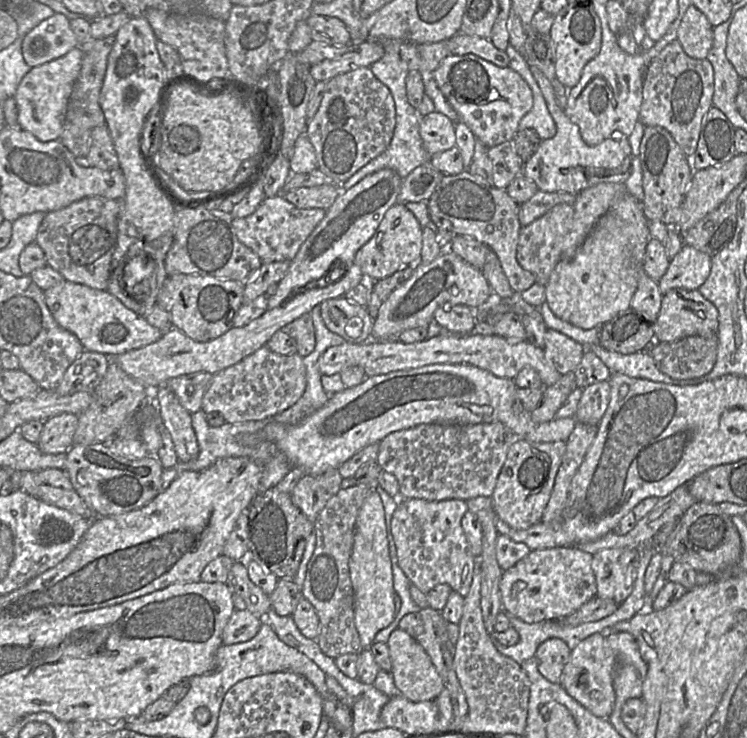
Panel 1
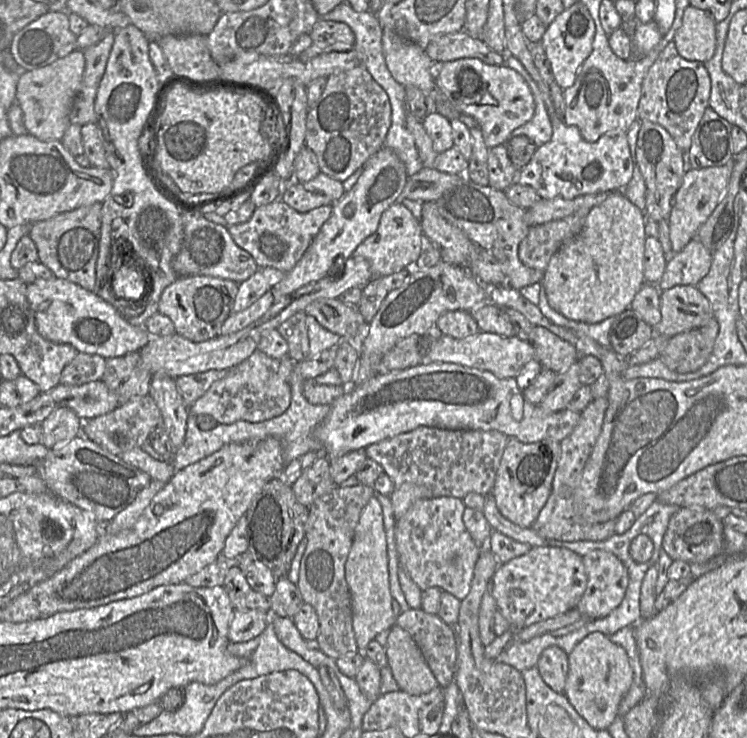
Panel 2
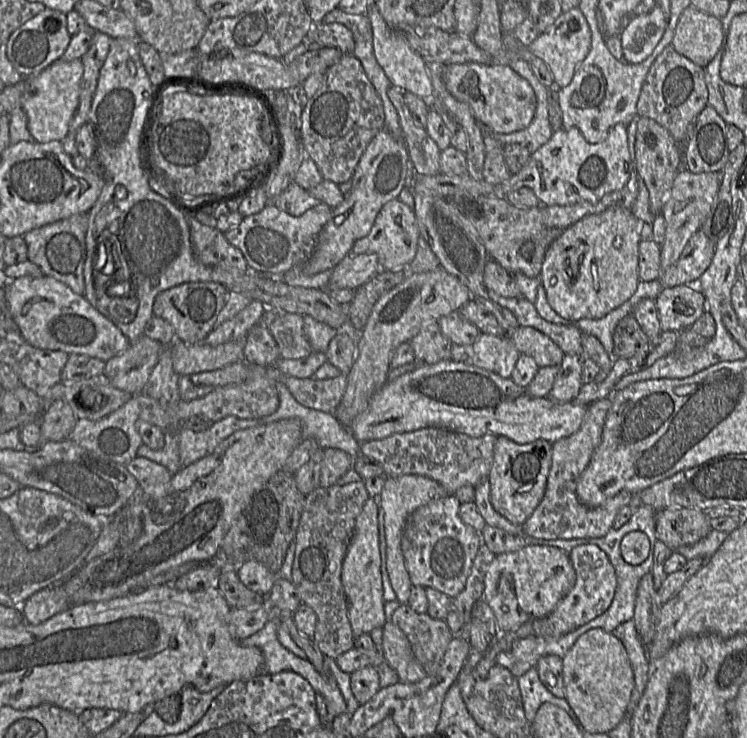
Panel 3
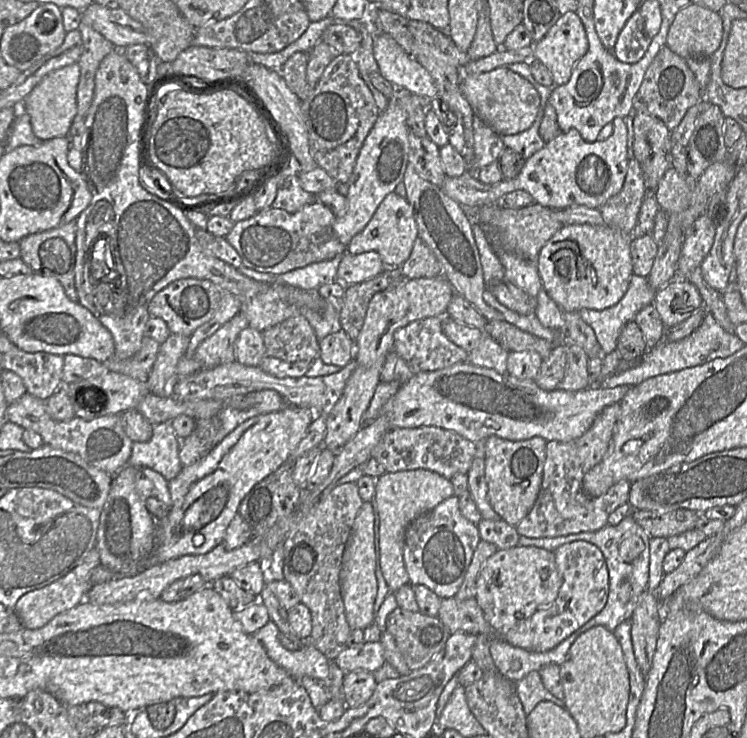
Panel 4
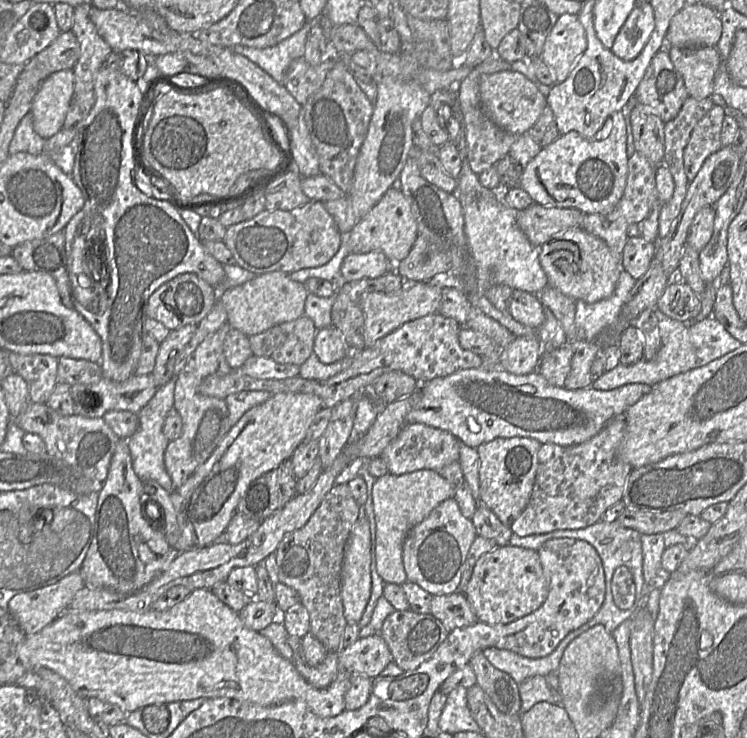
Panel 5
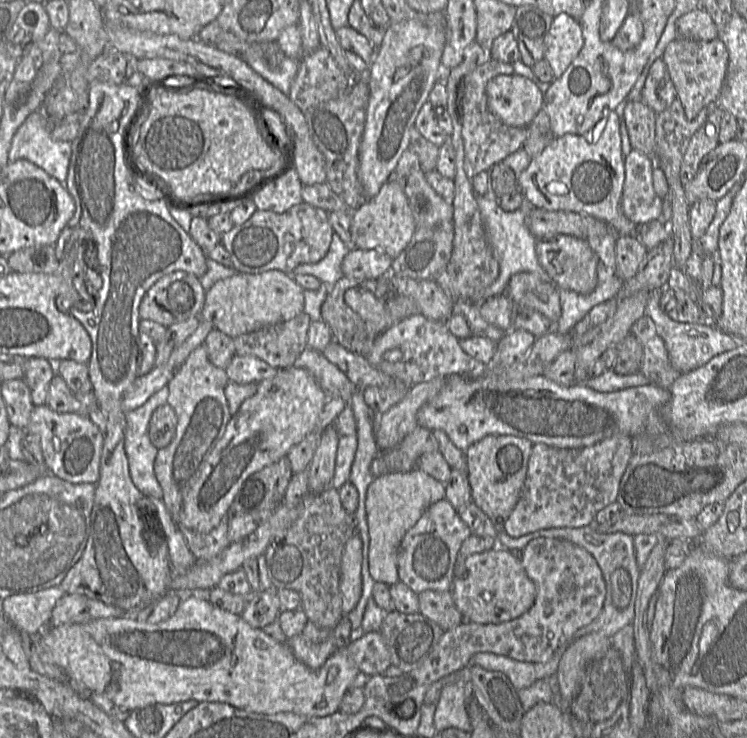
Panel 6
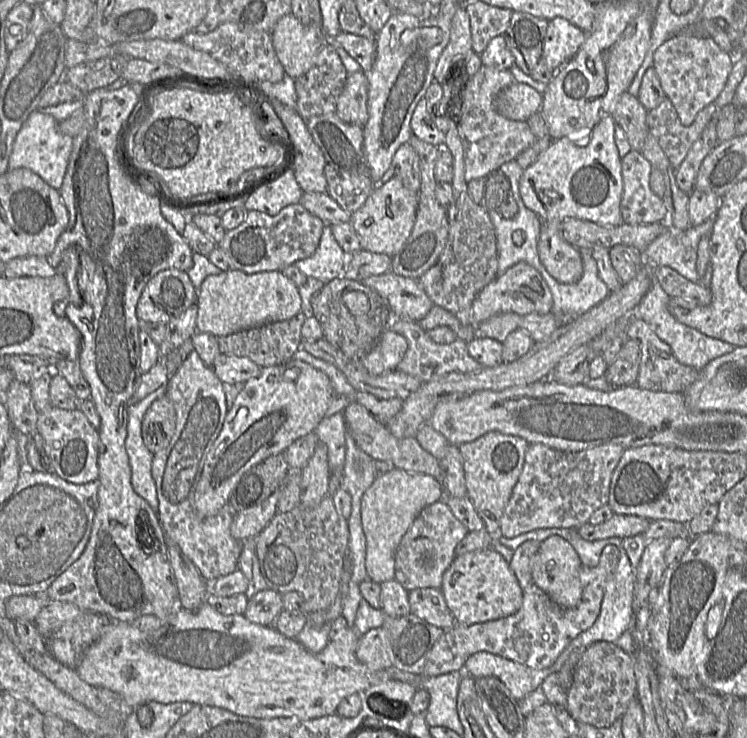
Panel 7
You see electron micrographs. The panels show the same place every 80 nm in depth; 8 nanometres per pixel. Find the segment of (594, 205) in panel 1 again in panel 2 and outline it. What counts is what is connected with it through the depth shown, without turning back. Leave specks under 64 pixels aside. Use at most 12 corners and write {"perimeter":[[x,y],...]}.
{"perimeter":[[589,211],[531,226],[520,261],[544,272],[560,247],[581,231]]}

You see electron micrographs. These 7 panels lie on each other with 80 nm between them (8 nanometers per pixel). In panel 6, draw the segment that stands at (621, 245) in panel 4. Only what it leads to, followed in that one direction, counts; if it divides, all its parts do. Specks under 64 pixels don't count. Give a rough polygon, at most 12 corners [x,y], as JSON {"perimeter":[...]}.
{"perimeter":[[586,239],[537,242],[539,263],[560,289],[597,285],[599,259]]}

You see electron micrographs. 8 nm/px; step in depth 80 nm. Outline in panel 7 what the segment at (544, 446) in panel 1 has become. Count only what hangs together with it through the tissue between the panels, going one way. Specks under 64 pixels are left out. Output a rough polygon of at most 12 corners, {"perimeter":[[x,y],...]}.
{"perimeter":[[491,431],[458,446],[467,497],[496,535],[529,443]]}

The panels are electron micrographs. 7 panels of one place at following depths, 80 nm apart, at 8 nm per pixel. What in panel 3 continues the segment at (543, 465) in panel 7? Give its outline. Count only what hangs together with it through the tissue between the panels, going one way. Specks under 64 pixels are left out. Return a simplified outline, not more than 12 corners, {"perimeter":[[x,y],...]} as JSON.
{"perimeter":[[610,397],[552,443],[545,493],[521,526],[542,540],[601,538],[632,493],[596,508],[576,495]]}

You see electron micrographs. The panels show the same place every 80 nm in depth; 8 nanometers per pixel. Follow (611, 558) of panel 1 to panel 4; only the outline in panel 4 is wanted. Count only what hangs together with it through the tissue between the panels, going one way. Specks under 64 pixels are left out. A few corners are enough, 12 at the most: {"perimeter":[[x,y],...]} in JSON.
{"perimeter":[[578,540],[554,551],[563,582],[554,602],[495,632],[546,652],[605,606],[601,550]]}

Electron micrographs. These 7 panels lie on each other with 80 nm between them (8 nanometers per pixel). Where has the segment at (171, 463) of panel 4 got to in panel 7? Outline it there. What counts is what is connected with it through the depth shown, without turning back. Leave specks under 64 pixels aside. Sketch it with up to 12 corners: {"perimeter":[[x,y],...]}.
{"perimeter":[[159,387],[127,409],[125,449],[131,486],[157,510],[151,474],[154,455],[145,446],[141,425],[153,401],[166,394]]}

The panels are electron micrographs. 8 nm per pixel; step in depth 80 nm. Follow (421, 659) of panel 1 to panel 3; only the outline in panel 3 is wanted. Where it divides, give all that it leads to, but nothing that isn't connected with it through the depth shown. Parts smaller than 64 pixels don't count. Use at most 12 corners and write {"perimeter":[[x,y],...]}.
{"perimeter":[[391,621],[382,630],[384,659],[399,680],[416,683],[427,672],[406,635]]}

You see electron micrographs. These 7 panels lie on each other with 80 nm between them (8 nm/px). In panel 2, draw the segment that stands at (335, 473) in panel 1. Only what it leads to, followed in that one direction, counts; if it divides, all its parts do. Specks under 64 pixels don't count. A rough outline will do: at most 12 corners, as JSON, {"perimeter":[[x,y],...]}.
{"perimeter":[[319,454],[292,485],[305,507],[337,486]]}

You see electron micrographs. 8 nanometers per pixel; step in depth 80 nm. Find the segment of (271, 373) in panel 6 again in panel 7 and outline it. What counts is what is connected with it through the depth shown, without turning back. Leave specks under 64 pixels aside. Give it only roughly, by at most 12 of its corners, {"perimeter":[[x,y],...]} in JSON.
{"perimeter":[[219,354],[213,371],[223,383],[245,383],[262,368],[246,357]]}

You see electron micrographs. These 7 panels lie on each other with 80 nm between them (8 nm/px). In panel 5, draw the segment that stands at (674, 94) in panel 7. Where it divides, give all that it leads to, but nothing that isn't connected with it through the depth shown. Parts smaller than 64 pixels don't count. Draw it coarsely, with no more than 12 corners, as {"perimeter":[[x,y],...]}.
{"perimeter":[[669,47],[689,98],[710,98],[718,49]]}

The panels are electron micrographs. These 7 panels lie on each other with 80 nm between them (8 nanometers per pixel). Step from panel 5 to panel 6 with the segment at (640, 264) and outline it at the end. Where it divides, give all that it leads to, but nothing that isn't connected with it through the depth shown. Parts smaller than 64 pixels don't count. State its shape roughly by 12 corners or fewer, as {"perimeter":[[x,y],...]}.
{"perimeter":[[636,235],[619,236],[618,277],[634,277],[648,249]]}

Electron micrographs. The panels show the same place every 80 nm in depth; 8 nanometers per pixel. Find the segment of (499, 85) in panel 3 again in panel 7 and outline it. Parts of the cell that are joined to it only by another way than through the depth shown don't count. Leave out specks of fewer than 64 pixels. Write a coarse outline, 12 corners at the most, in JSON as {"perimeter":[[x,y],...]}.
{"perimeter":[[514,82],[494,98],[505,118],[527,121],[540,111],[543,95]]}

